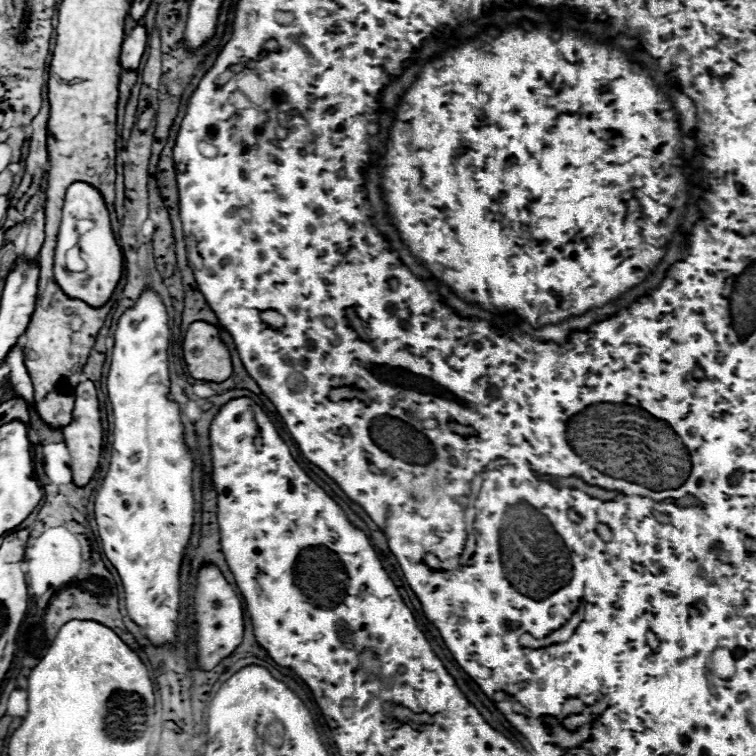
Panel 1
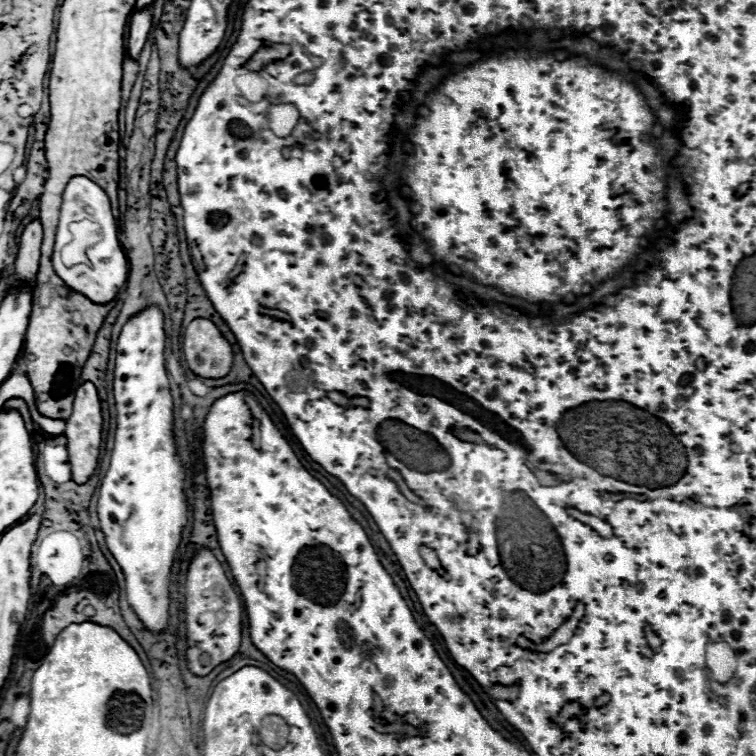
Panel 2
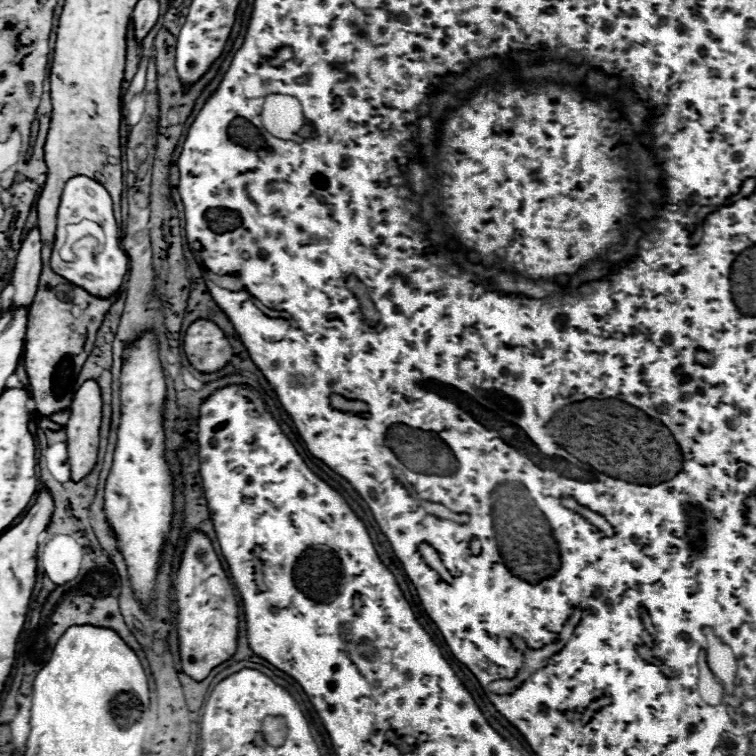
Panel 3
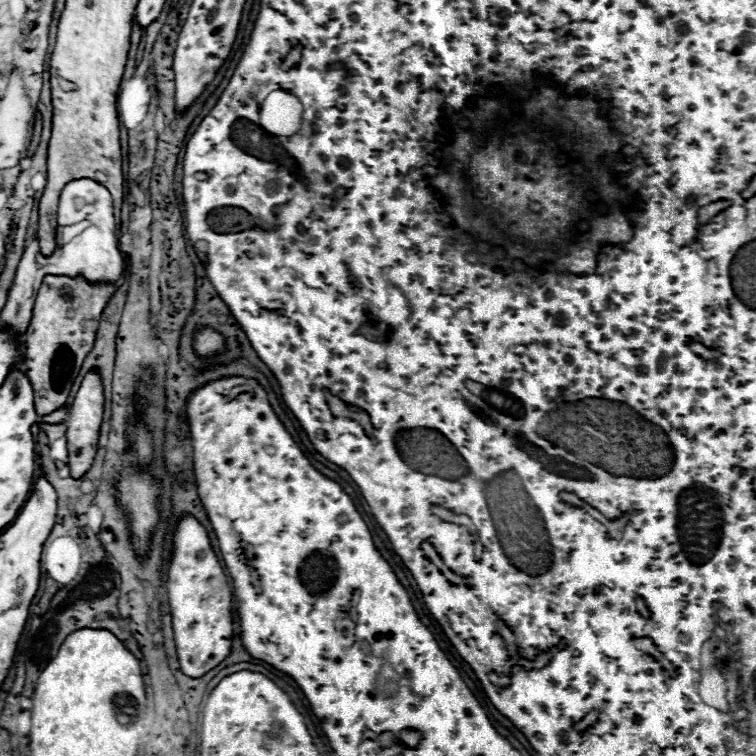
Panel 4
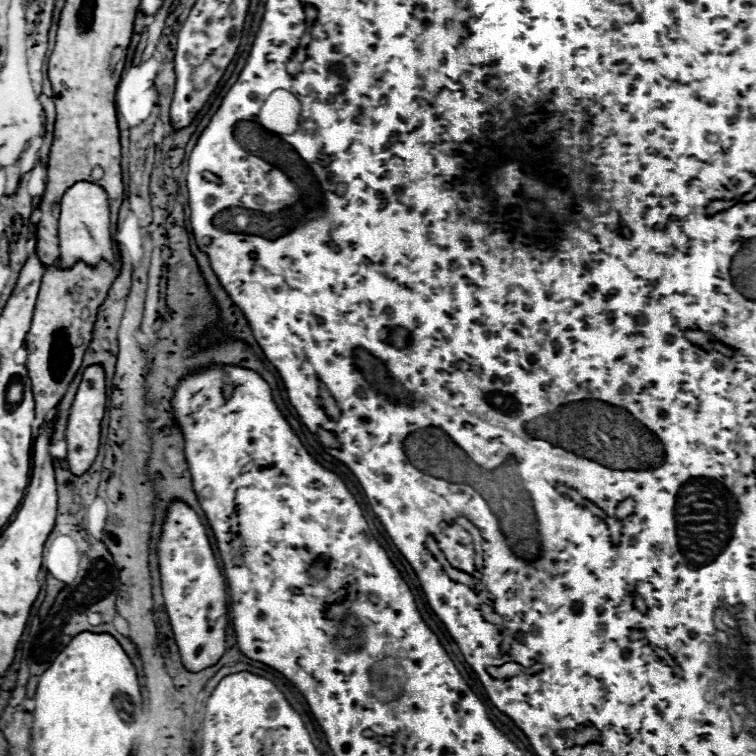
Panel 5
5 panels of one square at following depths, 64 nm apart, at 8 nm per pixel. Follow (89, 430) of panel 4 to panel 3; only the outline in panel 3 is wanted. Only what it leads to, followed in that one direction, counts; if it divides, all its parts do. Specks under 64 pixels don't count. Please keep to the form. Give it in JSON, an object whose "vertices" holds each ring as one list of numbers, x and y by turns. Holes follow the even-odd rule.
{"vertices":[[86,380,78,392,74,394,72,406,70,406,70,420,66,424,68,434,68,464,72,470,72,480,80,482,98,460,98,444,100,444,100,424,102,424,102,398,100,398,100,386,94,380]]}

